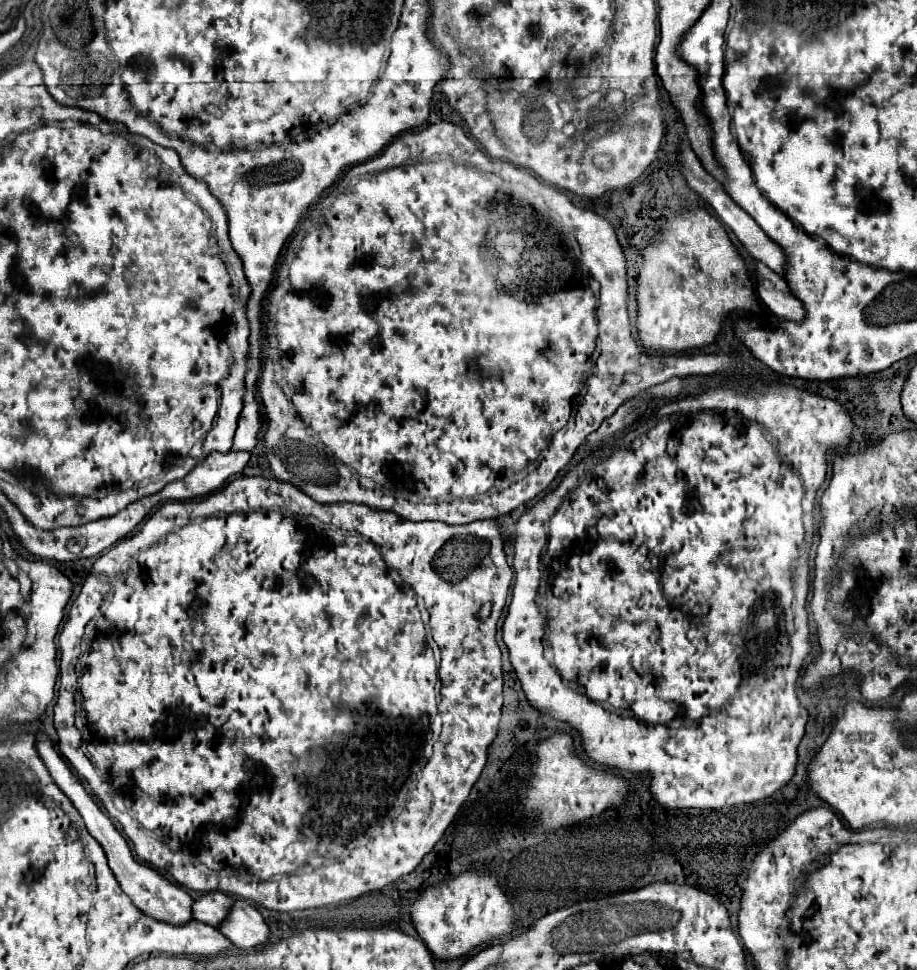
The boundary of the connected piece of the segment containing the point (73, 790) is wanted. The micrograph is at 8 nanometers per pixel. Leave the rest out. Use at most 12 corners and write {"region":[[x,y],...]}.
{"region":[[50,736],[36,750],[52,780],[82,814],[122,890],[148,916],[192,918],[192,898],[134,860]]}

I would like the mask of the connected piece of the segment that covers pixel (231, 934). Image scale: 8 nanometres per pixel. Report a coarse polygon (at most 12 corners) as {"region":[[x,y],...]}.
{"region":[[246,900],[232,904],[218,930],[240,950],[268,940],[262,914]]}

